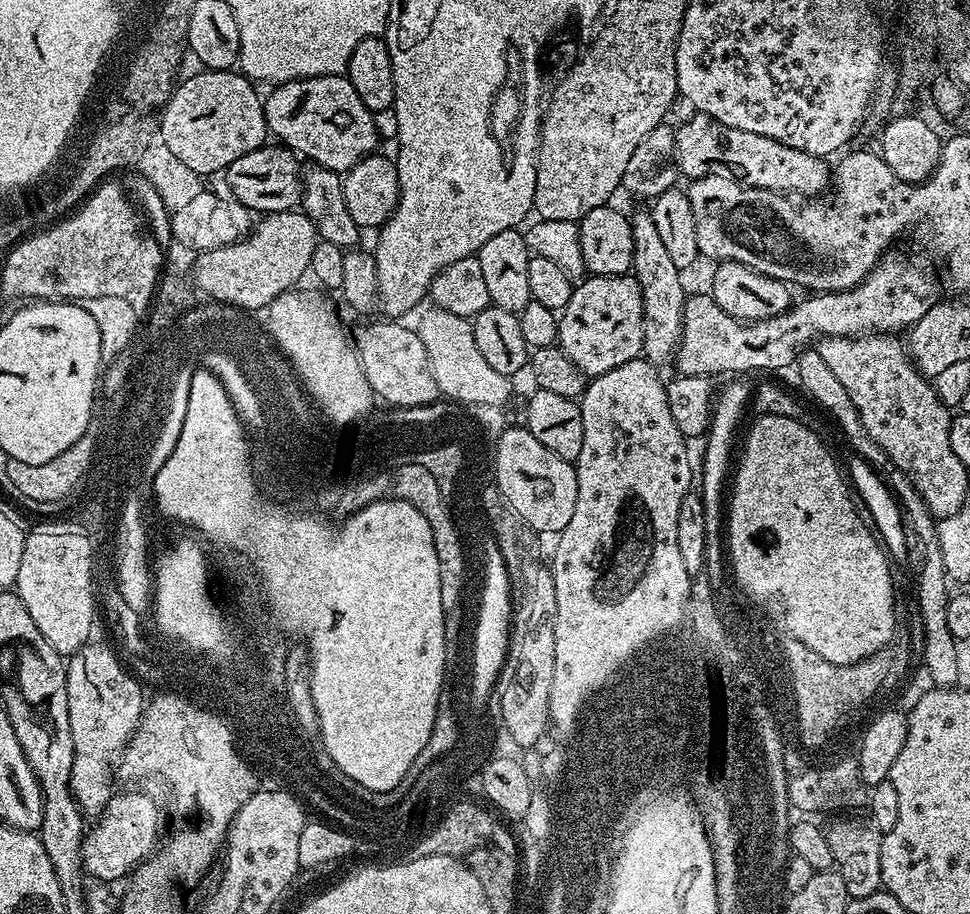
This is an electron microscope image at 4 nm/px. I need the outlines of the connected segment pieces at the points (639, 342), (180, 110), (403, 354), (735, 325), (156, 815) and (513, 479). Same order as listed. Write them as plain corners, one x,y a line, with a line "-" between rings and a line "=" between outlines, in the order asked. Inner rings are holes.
593,276
581,279
573,287
570,302
559,313
559,348
566,358
584,372
585,377
601,376
626,362
637,359
644,351
644,303
636,277
=
200,70
197,76
189,80
181,79
159,114
159,132
170,146
170,151
190,170
201,178
207,178
211,172
223,173
231,164
238,162
250,150
265,147
270,133
264,117
264,100
256,93
257,85
247,76
236,70
213,72
=
384,322
360,335
360,348
363,348
368,376
384,396
396,401
398,408
435,404
441,399
442,393
430,366
430,354
426,354
426,346
422,346
417,329
412,326
407,328
400,323
404,322
=
885,255
883,261
876,266
875,272
868,276
858,290
851,292
822,292
809,295
795,305
791,310
783,312
769,320
745,322
735,320
718,302
712,300
711,295
689,295
684,301
684,317
680,323
680,343
676,346
675,371
682,376
704,376
716,378
719,372
730,374
753,374
764,372
767,368
784,368
794,360
794,353
811,345
812,339
827,338
830,336
871,336
873,334
900,334
911,329
919,322
922,314
930,310
938,302
936,284
928,280
924,272
920,272
918,265
907,260
904,256
=
120,792
104,808
96,824
84,833
84,871
93,881
113,882
131,877
139,864
143,864
156,851
162,840
160,808
152,796
144,792
=
511,426
503,429
505,432
495,437
494,440
494,483
500,488
500,492
505,496
506,501
514,506
514,510
528,523
538,534
552,532
559,534
562,526
570,522
574,515
574,506
578,498
578,482
576,481
575,467
569,461
558,458
534,434
530,434
527,427
513,428

